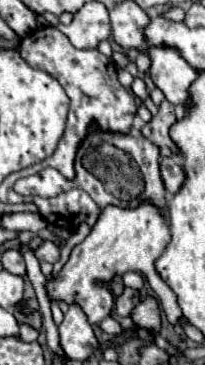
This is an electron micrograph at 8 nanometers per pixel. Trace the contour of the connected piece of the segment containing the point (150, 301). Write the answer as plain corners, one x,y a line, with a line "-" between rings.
145,296
143,300
139,300
131,312
131,318
139,328
149,330
153,336
161,332
161,310
153,296

